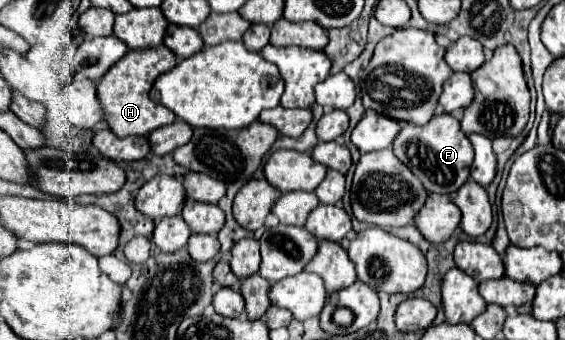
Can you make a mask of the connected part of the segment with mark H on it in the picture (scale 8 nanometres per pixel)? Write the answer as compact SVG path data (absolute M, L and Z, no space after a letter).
M157 46L157 48L147 48L147 50L129 50L125 54L125 58L121 58L121 62L113 64L105 72L105 76L97 84L97 98L101 102L105 122L109 124L109 130L115 136L119 136L119 138L147 136L155 128L167 126L175 120L175 114L171 110L155 104L149 98L149 90L151 90L155 78L163 70L173 68L175 64L177 64L175 54L165 46Z

